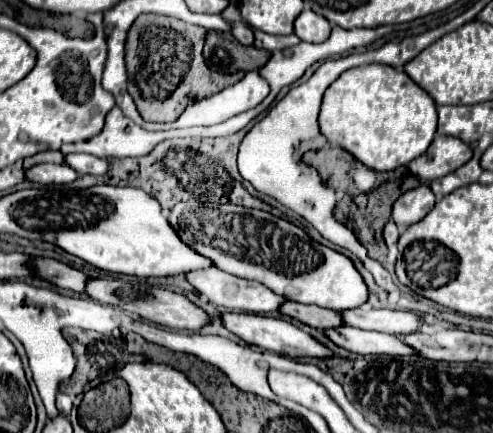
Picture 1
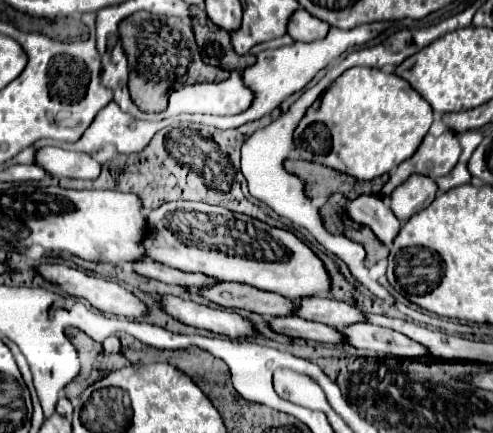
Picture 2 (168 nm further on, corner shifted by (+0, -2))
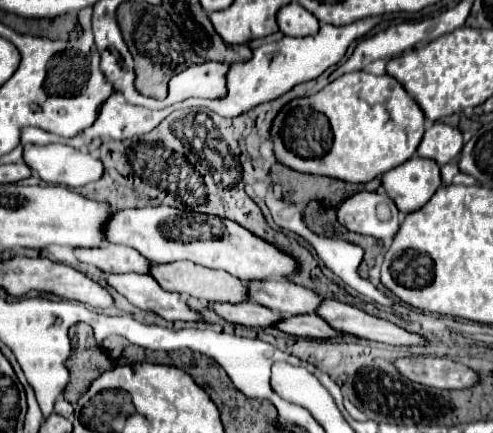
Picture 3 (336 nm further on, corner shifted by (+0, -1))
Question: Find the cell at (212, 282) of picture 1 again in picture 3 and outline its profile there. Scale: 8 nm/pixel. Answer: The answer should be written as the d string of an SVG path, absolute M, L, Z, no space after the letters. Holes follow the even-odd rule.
M108 244L102 248L88 248L88 250L80 248L74 254L78 262L86 266L96 266L110 274L126 274L126 272L150 274L150 268L152 268L152 262L148 258L120 244Z

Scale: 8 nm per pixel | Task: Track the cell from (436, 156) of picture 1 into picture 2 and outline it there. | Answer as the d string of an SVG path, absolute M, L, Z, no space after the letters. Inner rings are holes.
M444 131L440 137L432 137L430 133L420 143L418 151L398 165L396 173L390 177L390 181L384 185L382 195L390 195L408 175L420 173L428 177L442 177L452 171L452 167L458 163L458 157L462 153L462 147L458 143L458 137L452 131Z

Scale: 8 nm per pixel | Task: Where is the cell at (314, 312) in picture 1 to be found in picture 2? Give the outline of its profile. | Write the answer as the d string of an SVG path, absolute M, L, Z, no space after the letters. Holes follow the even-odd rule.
M216 281L216 287L200 287L198 295L220 305L226 309L246 309L252 313L258 313L262 317L276 317L276 315L290 315L296 307L290 299L266 293L256 287L250 287L246 283L228 283L228 281Z

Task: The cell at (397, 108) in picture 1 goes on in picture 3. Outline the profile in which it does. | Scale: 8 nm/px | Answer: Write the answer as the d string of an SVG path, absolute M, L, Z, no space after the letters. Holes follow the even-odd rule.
M348 72L320 92L292 100L274 120L274 154L284 166L360 184L410 160L424 136L426 116L396 78Z

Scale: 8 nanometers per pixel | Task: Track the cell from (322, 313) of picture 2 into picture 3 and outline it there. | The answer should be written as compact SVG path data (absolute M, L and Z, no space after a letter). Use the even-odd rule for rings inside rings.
M268 280L268 282L246 282L252 290L252 300L276 310L284 316L316 314L320 302L324 300L314 290L298 286L290 280Z

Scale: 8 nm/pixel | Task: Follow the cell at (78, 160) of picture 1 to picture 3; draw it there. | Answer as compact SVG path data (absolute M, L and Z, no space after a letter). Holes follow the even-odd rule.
M26 144L24 146L24 162L32 170L36 170L38 176L44 182L48 182L48 184L64 184L64 186L70 186L70 188L78 188L78 186L84 186L88 182L94 182L102 174L102 162L98 158L94 158L88 152L76 150L72 146L64 146L64 144L46 144L46 146Z

